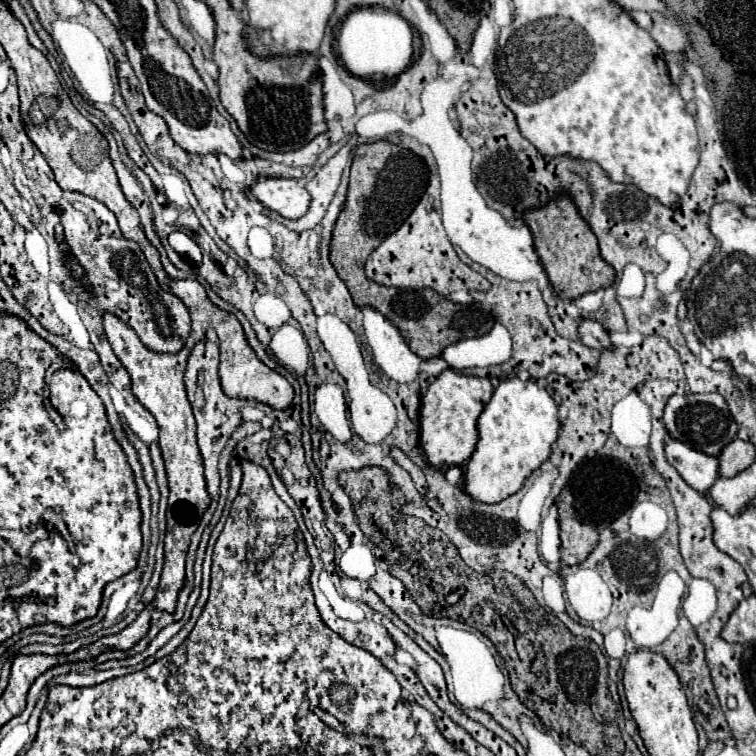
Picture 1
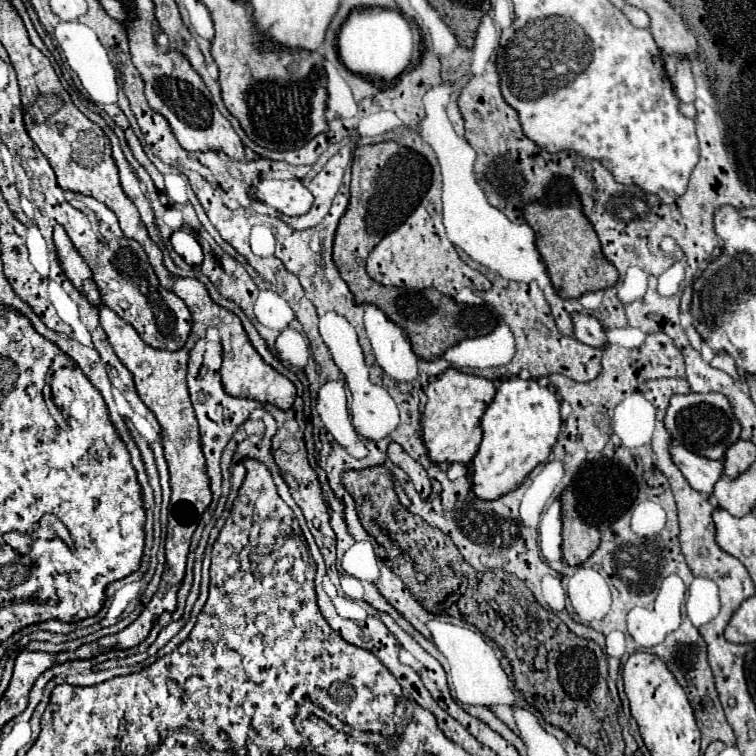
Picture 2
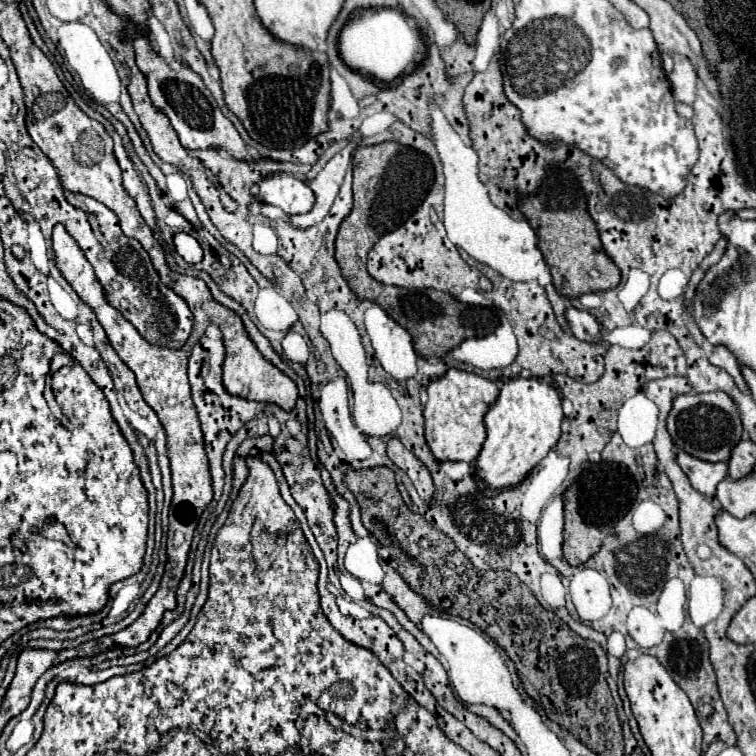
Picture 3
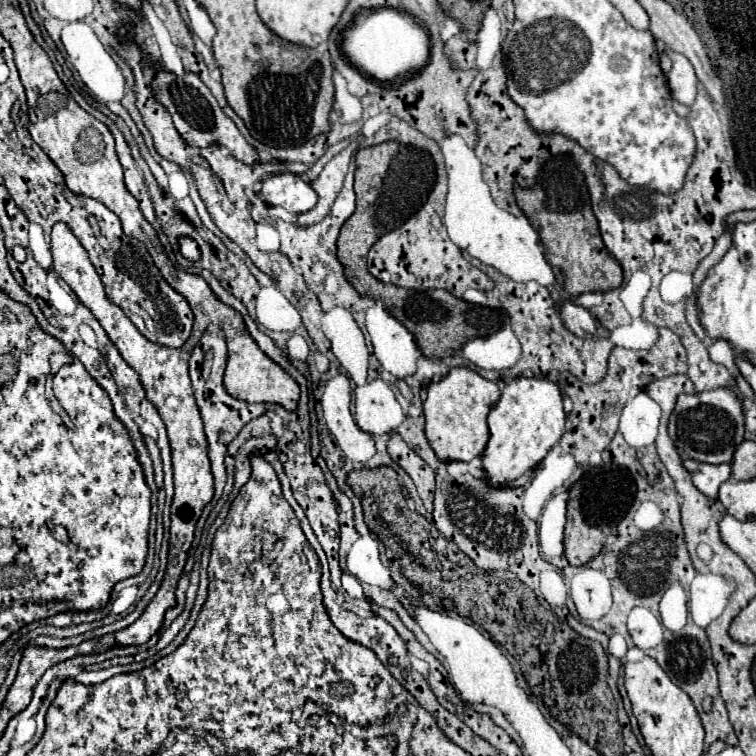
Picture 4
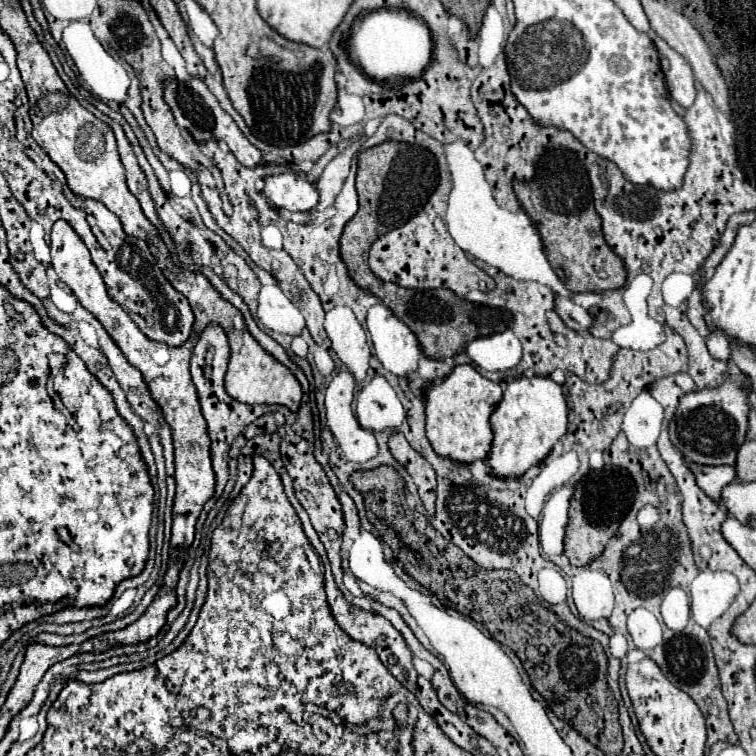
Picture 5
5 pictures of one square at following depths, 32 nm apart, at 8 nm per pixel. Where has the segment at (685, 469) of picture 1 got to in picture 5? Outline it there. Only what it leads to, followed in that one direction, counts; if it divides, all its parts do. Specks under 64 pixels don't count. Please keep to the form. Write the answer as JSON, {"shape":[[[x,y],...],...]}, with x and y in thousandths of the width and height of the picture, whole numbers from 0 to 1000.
{"shape":[[[913,614],[913,622],[918,624],[923,643],[944,664],[952,664],[955,646],[974,635],[974,619],[971,616],[926,616],[926,614]]]}

